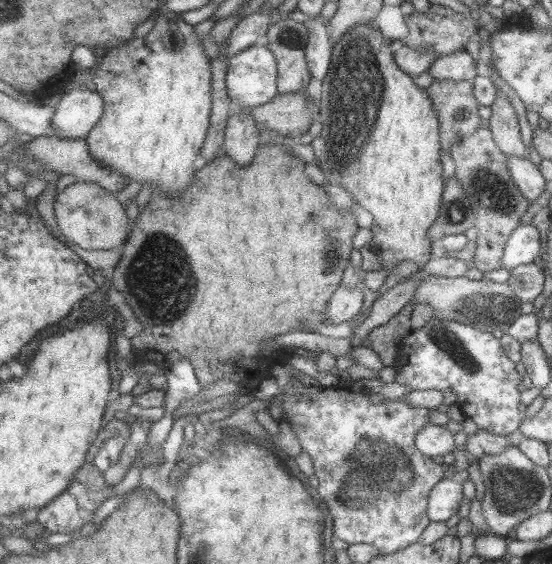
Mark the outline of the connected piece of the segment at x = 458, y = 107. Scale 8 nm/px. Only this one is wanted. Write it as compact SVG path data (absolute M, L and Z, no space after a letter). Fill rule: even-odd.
M467 80L433 81L424 88L430 98L438 122L440 150L448 148L459 138L470 135L479 128L481 118L477 116L479 104L472 95L472 84Z

